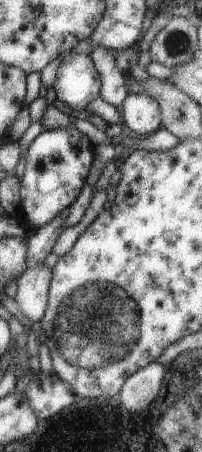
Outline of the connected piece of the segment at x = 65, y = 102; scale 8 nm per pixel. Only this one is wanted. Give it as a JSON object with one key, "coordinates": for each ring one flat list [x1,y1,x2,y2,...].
{"coordinates":[[72,52,60,62,54,87,60,107,81,113,100,95,100,74,89,56]]}

